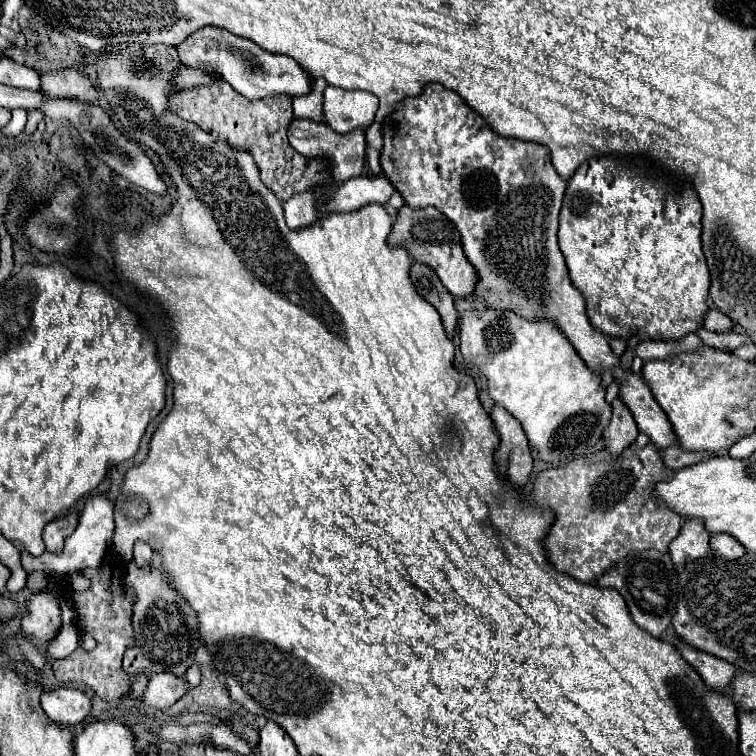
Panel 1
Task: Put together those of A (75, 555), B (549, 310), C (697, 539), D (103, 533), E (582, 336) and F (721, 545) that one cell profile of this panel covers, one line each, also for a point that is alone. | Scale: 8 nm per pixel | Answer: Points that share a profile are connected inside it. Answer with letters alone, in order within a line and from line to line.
A D
B E
C
F

